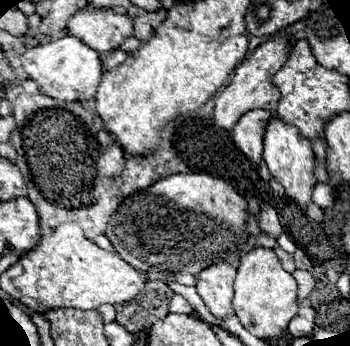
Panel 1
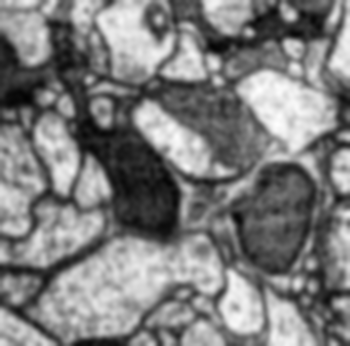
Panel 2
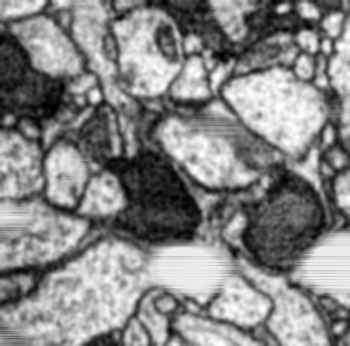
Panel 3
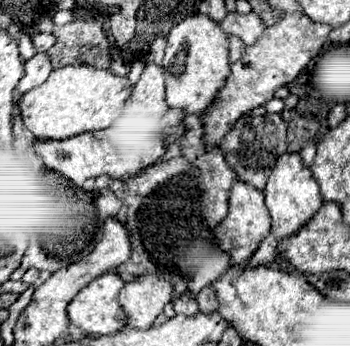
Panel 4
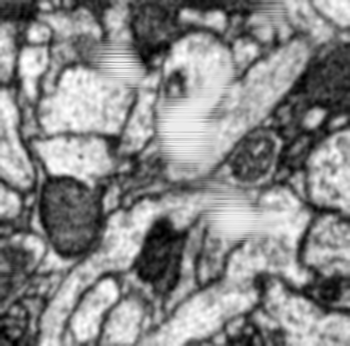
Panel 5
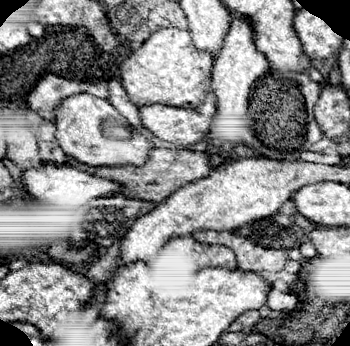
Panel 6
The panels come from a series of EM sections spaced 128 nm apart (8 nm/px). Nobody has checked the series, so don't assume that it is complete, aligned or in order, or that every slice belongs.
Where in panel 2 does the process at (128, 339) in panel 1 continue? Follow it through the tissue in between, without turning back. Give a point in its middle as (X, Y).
(294, 46)

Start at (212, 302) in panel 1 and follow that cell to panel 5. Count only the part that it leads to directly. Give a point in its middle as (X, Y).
(139, 128)

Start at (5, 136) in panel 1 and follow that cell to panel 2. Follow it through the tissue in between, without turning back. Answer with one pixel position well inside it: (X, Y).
(298, 284)

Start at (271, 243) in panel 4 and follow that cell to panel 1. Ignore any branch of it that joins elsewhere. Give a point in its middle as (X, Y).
(287, 153)

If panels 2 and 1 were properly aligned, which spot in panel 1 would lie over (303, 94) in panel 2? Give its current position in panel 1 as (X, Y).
(83, 292)

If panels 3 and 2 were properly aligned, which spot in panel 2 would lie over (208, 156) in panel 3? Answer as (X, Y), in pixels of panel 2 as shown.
(205, 152)

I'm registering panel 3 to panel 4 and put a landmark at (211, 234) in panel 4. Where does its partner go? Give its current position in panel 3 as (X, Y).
(138, 224)

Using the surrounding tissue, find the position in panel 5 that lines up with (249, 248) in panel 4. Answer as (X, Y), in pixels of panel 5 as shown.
(240, 243)

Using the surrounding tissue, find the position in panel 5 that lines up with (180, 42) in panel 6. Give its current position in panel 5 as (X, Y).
(66, 100)

